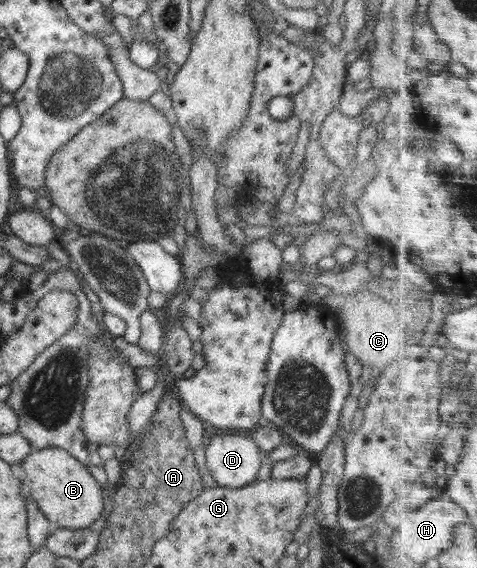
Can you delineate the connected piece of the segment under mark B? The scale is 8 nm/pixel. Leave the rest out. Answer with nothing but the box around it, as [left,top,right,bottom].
[21,447,103,529]

